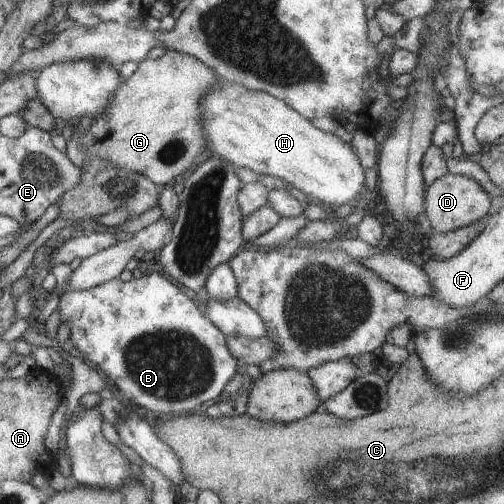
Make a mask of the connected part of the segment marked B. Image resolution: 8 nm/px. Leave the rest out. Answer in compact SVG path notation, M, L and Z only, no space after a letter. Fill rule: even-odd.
M153 272L148 275L142 275L139 279L131 279L130 281L122 281L119 278L113 278L104 284L93 286L88 290L72 290L72 292L63 292L59 298L58 308L55 310L60 314L60 326L66 324L70 328L70 340L74 347L77 348L86 361L93 366L100 367L104 374L107 374L114 382L114 385L120 392L123 392L126 402L130 402L140 409L147 416L182 416L182 414L192 414L195 411L201 411L203 408L216 400L226 384L236 376L238 372L238 363L236 358L230 354L226 346L226 335L216 328L200 310L195 299L190 299L176 284L173 284L163 274Z

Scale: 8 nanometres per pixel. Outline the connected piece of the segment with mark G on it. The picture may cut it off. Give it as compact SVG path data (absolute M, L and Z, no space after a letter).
M167 50L161 57L145 58L138 63L132 76L121 82L114 98L110 100L110 108L100 118L92 120L89 130L73 130L70 140L66 142L66 154L78 168L86 166L92 158L100 158L108 160L118 168L145 176L154 184L168 184L210 155L202 124L200 102L206 98L208 92L212 92L214 84L218 84L220 80L220 76L209 66L190 54Z

